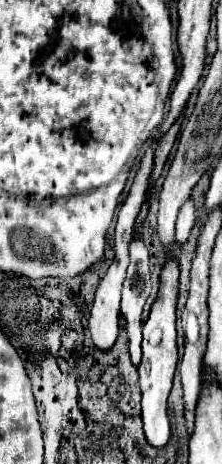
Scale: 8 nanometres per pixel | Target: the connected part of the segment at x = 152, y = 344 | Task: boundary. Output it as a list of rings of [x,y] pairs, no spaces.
[[[168,258],[160,272],[160,290],[156,302],[152,304],[148,322],[144,324],[144,340],[142,340],[142,362],[138,366],[140,390],[142,390],[142,420],[144,434],[148,442],[156,448],[162,448],[170,438],[170,420],[166,414],[166,400],[172,390],[172,378],[178,362],[176,348],[176,304],[178,304],[178,278],[180,266],[176,258]]]

